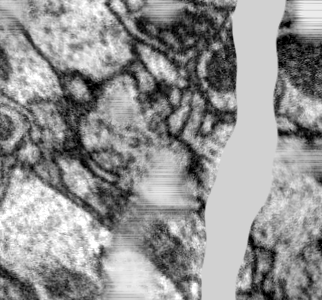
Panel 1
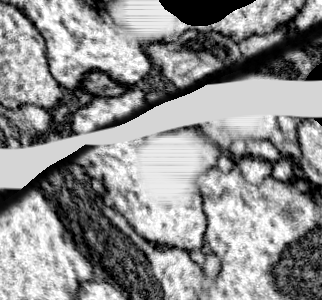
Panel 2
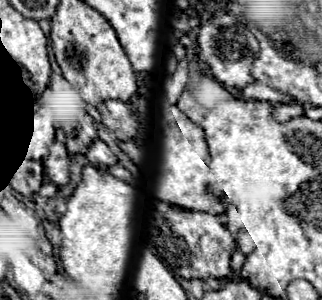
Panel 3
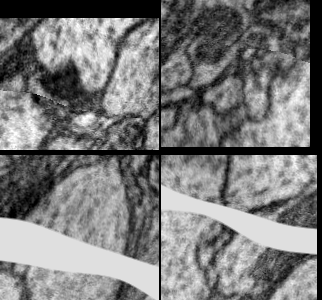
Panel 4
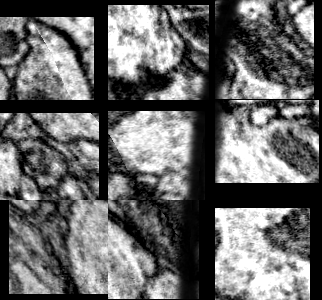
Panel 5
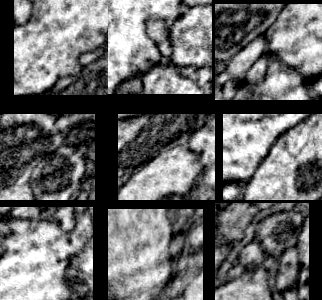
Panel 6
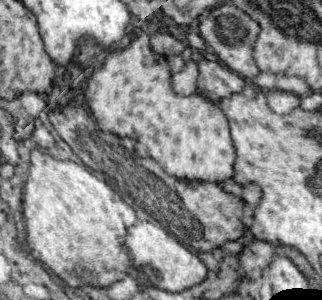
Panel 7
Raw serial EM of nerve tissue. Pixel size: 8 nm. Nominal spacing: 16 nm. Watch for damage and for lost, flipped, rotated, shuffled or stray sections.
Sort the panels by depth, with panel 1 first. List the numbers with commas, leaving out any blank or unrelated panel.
1, 6, 3, 5, 4, 7, 2

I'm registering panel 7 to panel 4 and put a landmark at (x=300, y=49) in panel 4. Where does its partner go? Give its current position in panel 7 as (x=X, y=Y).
(x=180, y=32)

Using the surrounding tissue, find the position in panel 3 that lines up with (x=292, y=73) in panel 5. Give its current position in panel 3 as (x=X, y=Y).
(x=320, y=57)

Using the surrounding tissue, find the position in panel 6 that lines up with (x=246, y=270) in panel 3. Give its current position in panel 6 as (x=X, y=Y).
(x=155, y=54)

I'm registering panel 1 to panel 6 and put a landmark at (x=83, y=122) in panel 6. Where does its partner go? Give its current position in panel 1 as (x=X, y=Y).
(x=204, y=14)

